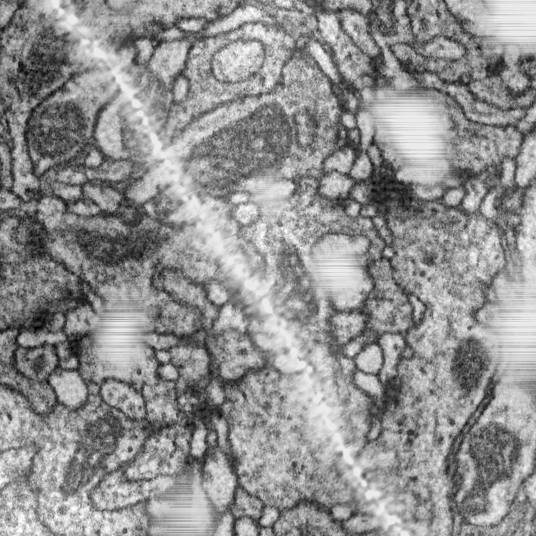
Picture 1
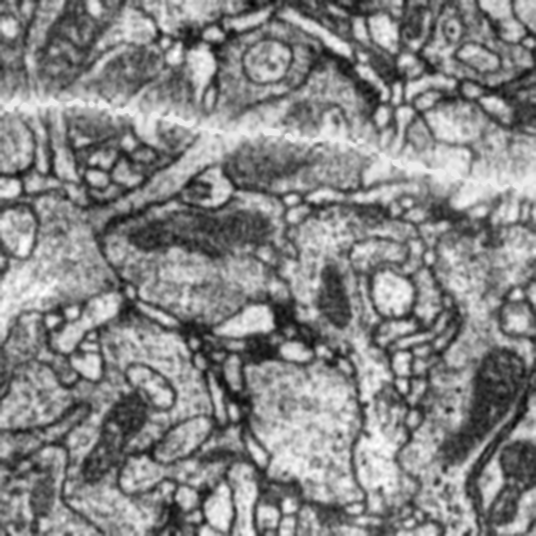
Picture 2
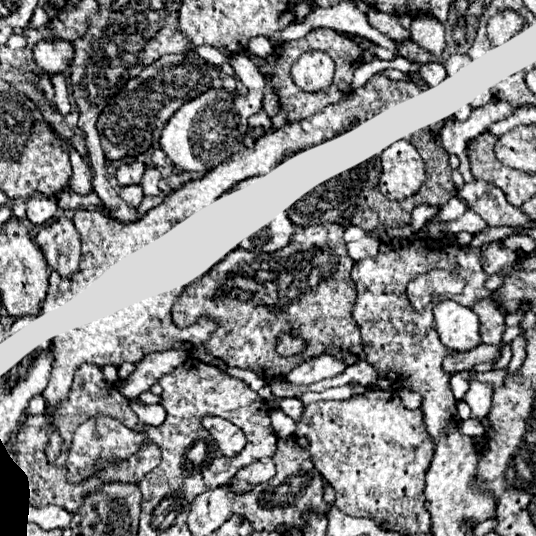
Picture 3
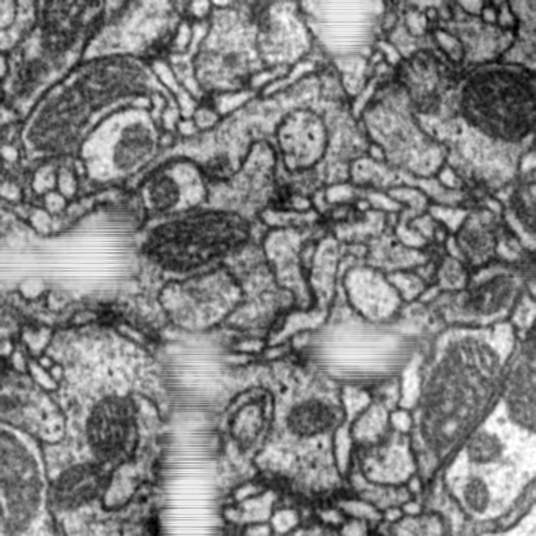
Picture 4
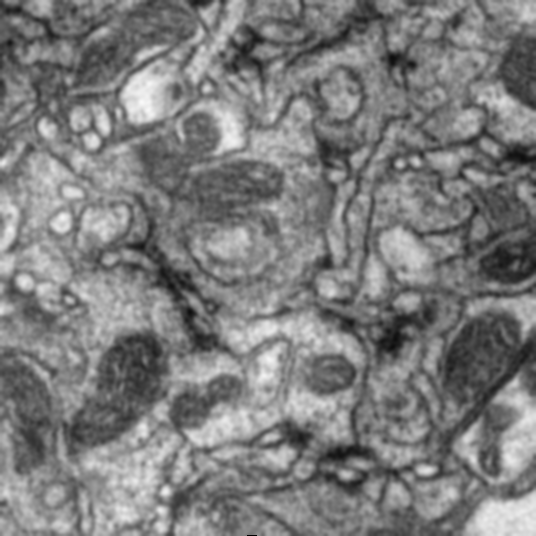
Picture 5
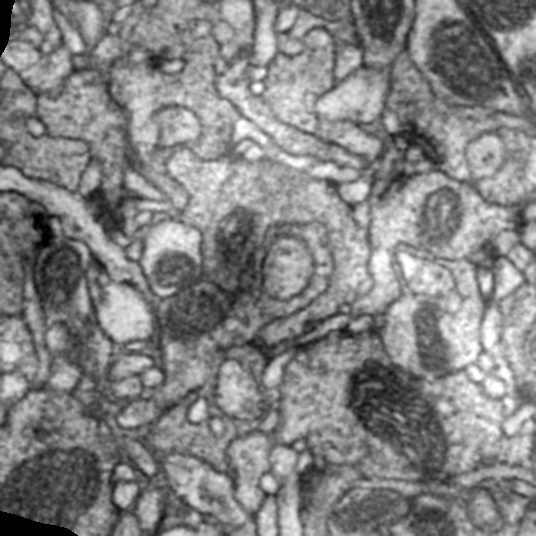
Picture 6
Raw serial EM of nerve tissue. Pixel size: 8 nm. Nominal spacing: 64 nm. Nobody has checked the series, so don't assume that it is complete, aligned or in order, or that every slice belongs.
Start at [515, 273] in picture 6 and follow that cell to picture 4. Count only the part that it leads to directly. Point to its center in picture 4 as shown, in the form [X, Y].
[260, 508]

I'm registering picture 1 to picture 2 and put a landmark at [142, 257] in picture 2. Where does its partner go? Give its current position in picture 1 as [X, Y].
[113, 271]

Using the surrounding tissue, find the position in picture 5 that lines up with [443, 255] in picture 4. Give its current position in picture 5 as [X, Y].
[474, 219]

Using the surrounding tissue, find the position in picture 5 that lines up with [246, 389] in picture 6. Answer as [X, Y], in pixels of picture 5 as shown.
[106, 234]

